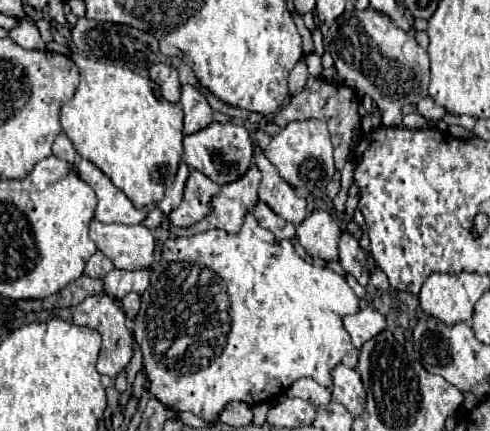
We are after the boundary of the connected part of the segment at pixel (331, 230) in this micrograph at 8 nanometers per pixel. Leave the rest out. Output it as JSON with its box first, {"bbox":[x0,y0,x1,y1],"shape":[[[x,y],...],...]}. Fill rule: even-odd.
{"bbox":[297,211,341,261],"shape":[[[313,211],[301,225],[297,225],[297,239],[313,259],[337,261],[339,237],[341,229],[327,211]]]}

